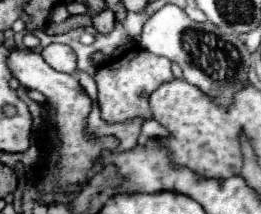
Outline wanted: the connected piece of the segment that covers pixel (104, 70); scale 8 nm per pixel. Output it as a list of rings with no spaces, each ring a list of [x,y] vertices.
[[[132,48],[124,56],[100,66],[94,80],[98,84],[98,106],[100,106],[102,120],[106,120],[108,124],[122,124],[132,118],[152,120],[148,96],[162,82],[168,82],[172,78],[174,76],[170,72],[170,60],[156,56],[144,48]]]

